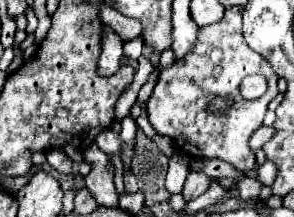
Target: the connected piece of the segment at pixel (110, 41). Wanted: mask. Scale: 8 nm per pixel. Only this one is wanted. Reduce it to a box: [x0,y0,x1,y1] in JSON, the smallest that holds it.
[100,26,122,76]

